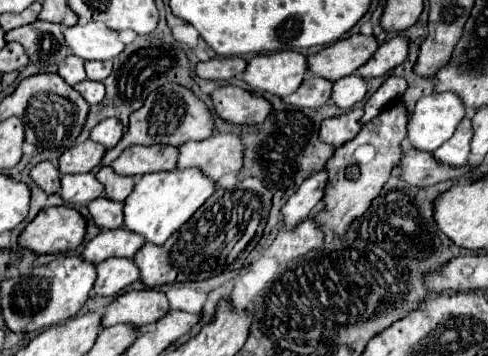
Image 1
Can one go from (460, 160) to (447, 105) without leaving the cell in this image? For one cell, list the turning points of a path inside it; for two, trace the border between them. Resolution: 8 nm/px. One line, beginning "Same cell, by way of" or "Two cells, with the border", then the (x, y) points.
Two cells, with the border (431, 153), (440, 148), (453, 136), (459, 122), (468, 115)

